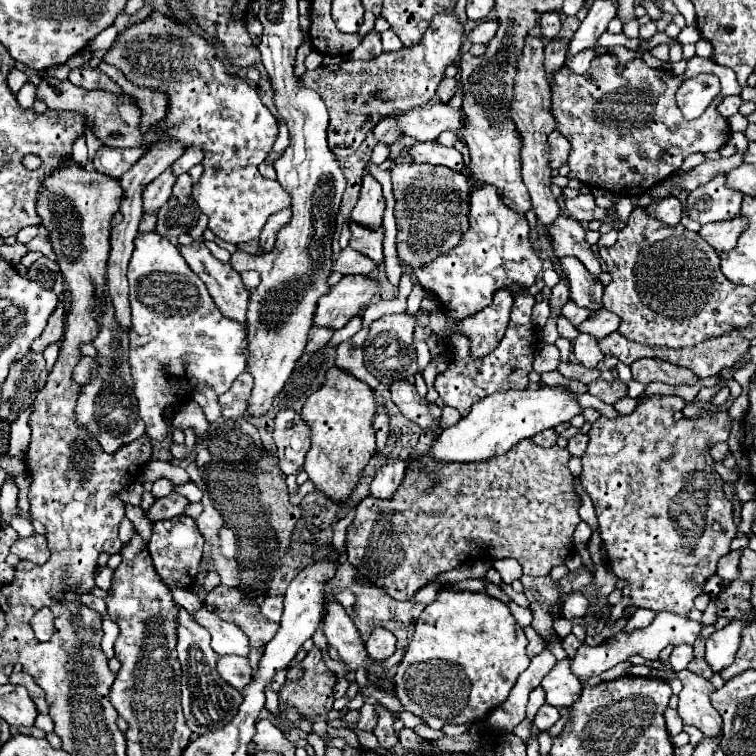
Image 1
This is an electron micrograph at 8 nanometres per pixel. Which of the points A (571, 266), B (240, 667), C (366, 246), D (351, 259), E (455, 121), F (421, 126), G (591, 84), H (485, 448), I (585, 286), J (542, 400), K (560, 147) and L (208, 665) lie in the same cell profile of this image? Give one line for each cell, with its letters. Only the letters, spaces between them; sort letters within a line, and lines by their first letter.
A I
B
C
D
E F
G
H J
K
L

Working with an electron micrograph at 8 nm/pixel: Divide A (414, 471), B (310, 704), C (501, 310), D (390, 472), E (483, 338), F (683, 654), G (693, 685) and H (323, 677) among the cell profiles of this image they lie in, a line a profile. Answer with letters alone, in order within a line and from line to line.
A
B H
C E
D
F
G

